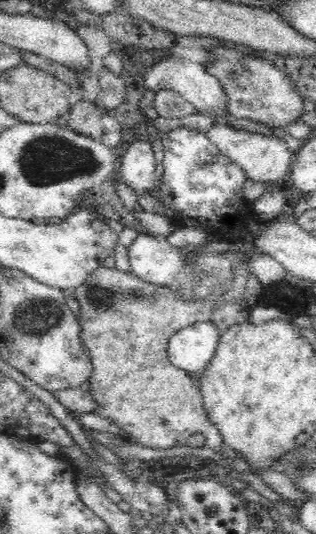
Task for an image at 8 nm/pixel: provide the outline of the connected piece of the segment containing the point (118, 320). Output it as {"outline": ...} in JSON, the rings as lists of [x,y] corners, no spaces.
{"outline":[[[109,267],[93,271],[72,294],[78,302],[76,318],[81,324],[84,346],[96,366],[89,390],[102,408],[94,413],[116,419],[122,430],[140,439],[144,447],[186,446],[190,435],[200,433],[206,437],[209,449],[224,454],[221,434],[209,421],[196,378],[170,362],[168,343],[177,331],[197,322],[213,322],[226,332],[231,326],[242,324],[247,312],[233,300],[219,305],[225,293],[217,293],[208,301],[185,301],[177,298],[173,290]]]}

